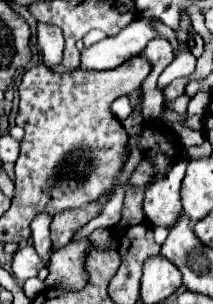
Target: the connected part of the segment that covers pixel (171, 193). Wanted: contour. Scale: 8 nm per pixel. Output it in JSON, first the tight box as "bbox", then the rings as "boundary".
{"bbox":[144,162,186,228],"boundary":[[[186,162],[174,164],[162,178],[152,182],[144,192],[144,214],[154,226],[170,228],[182,214],[180,184],[186,172]]]}

